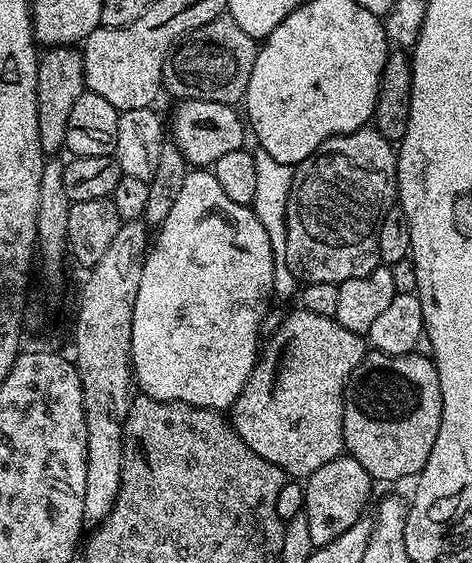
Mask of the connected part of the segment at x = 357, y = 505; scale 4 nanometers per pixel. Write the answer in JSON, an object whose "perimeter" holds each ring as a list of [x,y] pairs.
{"perimeter":[[[347,455],[334,458],[326,467],[318,467],[303,482],[304,515],[310,523],[310,539],[313,546],[319,547],[338,539],[342,531],[350,531],[359,517],[365,516],[368,496],[372,493],[374,482],[372,477],[358,463]]]}

